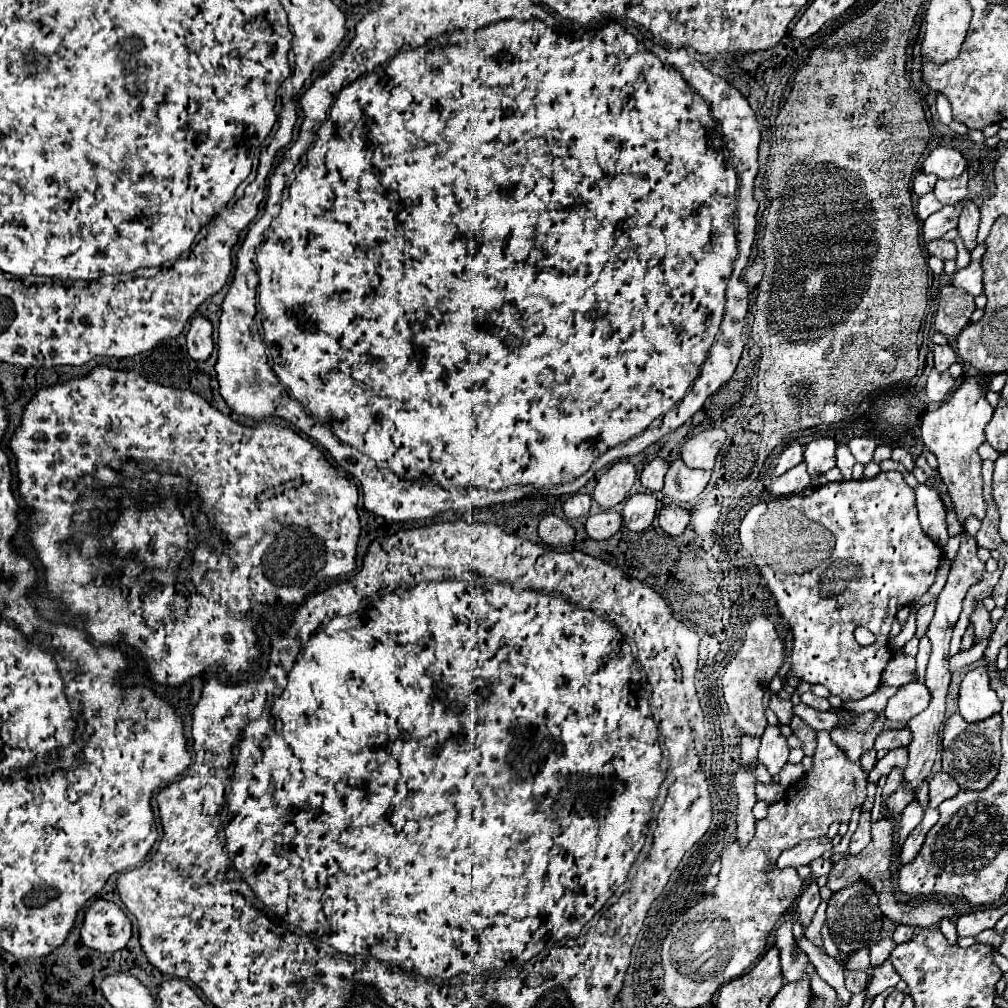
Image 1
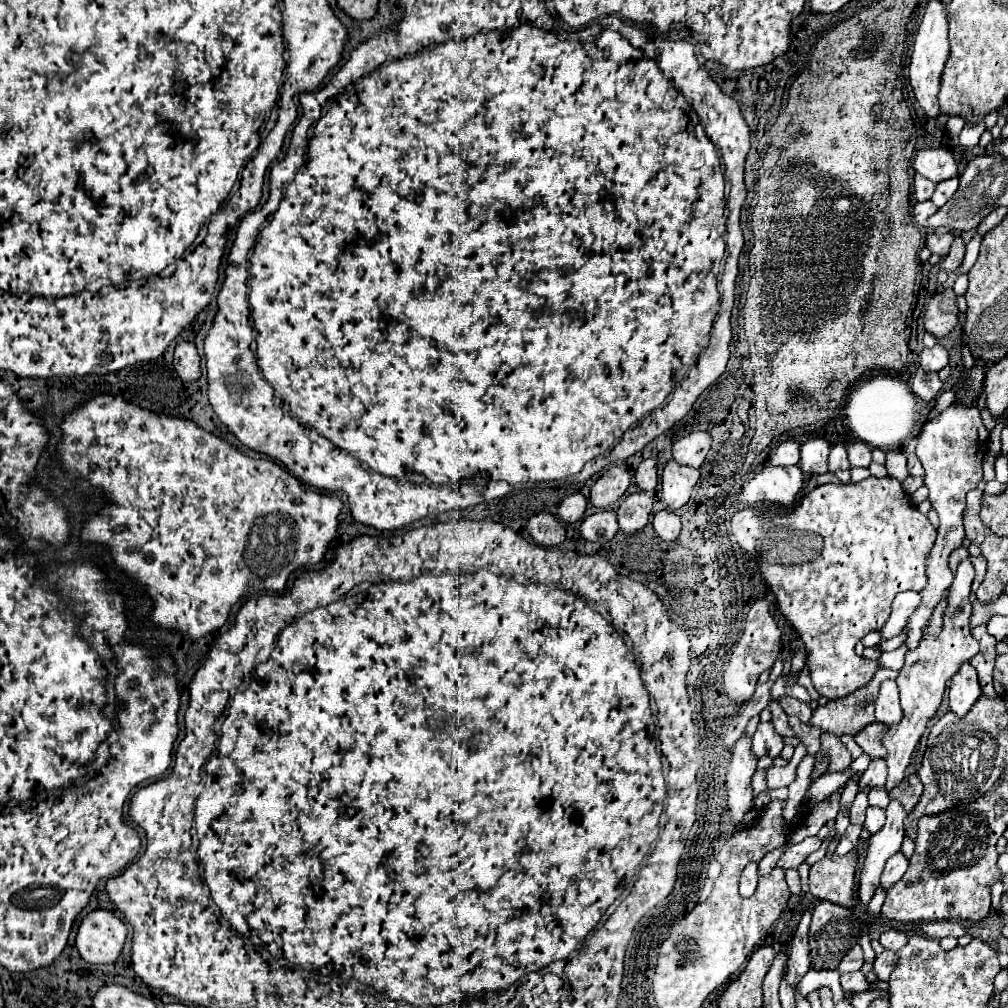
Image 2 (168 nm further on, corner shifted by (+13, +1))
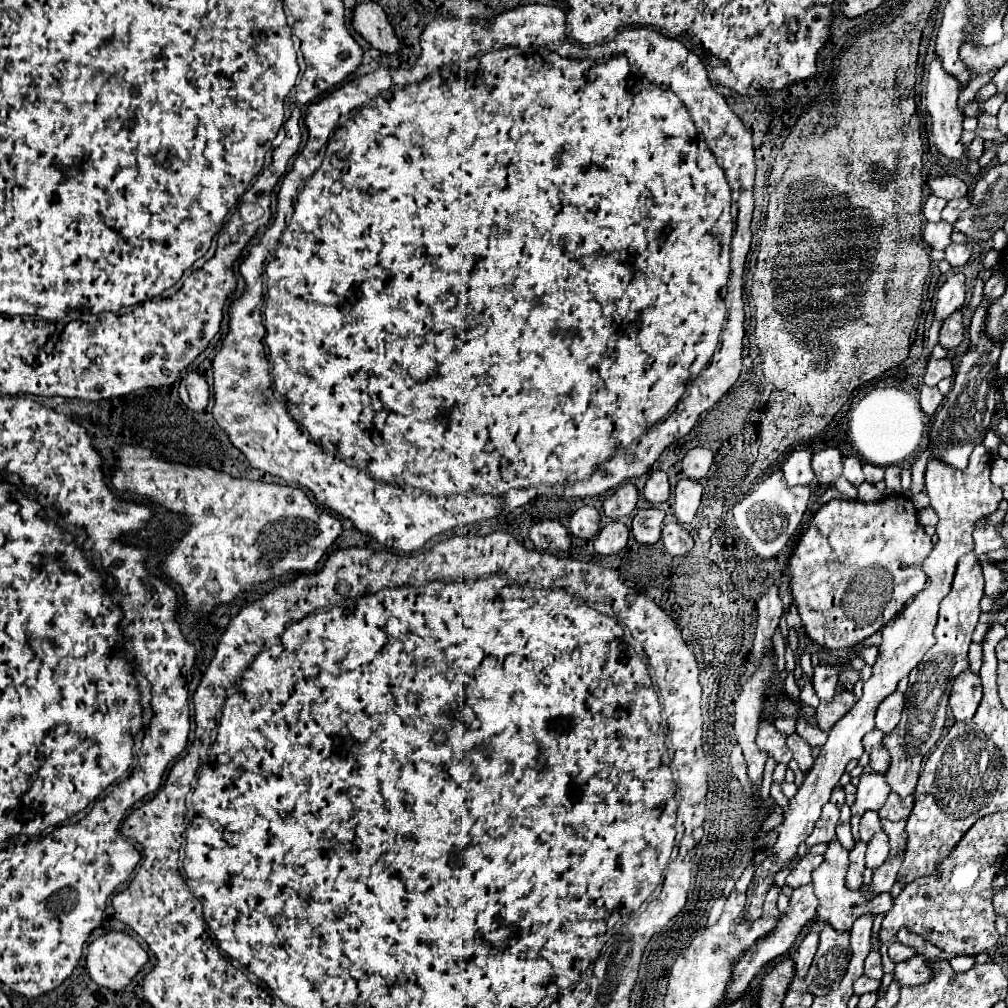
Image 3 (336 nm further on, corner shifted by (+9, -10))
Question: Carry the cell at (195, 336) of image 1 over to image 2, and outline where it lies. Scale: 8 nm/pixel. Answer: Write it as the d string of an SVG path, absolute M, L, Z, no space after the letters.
M182 341L176 345L174 351L174 371L186 383L200 379L200 357L194 343Z

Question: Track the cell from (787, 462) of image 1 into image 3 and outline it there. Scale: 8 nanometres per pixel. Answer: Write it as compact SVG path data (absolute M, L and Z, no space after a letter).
M794 450L790 458L784 462L782 472L786 476L786 482L790 486L796 484L810 484L814 478L814 472L810 468L810 458L812 454L808 450Z

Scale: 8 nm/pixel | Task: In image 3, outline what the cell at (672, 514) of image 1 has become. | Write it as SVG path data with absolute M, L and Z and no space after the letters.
M670 522L662 528L662 540L664 540L664 548L672 556L682 556L682 554L690 552L694 546L692 536L678 522Z

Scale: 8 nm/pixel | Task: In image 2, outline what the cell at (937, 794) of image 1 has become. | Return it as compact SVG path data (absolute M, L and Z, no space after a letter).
M912 775L912 777L908 777L902 785L898 785L896 789L892 789L888 795L890 795L890 799L892 799L892 797L900 797L900 803L904 805L904 809L906 809L906 811L912 811L914 805L918 803L920 795L922 795L920 779L918 779L916 775Z

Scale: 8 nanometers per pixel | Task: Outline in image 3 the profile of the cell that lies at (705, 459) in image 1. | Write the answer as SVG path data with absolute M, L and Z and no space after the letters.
M698 446L698 448L692 448L686 452L686 456L682 460L682 472L684 472L684 476L688 476L692 480L700 480L708 474L712 462L714 462L712 450Z

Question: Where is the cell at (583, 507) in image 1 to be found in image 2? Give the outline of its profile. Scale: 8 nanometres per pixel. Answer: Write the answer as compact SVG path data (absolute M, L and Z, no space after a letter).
M576 493L576 495L570 495L566 497L560 507L558 507L558 517L566 523L576 523L584 517L584 511L586 511L586 497Z

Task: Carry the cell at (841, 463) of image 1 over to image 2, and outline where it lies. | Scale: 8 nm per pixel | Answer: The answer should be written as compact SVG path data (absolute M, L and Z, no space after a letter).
M842 443L834 445L832 451L830 451L830 473L838 471L838 469L844 469L848 471L850 469L850 463L848 463L848 453L846 453L846 447Z

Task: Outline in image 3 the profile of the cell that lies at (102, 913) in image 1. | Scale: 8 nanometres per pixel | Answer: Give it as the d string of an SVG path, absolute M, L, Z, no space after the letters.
M106 932L88 946L86 968L90 978L114 992L122 990L146 964L144 948L124 932Z

